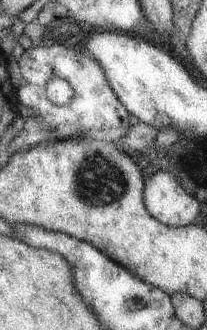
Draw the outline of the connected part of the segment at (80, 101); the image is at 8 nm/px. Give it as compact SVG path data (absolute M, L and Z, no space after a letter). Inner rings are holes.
M55 44L50 47L31 47L25 49L18 60L24 84L20 87L20 99L26 108L39 111L35 118L40 118L45 126L56 128L59 125L72 123L82 131L90 129L114 129L115 127L130 127L128 124L129 111L119 100L114 88L104 75L100 64L85 51L68 49ZM54 78L64 78L74 90L71 100L63 106L54 105L45 97L44 87Z

